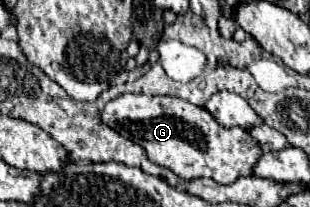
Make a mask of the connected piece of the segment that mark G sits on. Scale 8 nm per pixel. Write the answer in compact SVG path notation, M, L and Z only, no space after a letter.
M129 93L109 101L101 111L101 119L121 135L139 143L153 163L171 169L185 181L207 177L221 185L229 185L241 175L251 175L253 165L263 153L249 131L241 127L221 127L207 109L191 105L179 97Z

